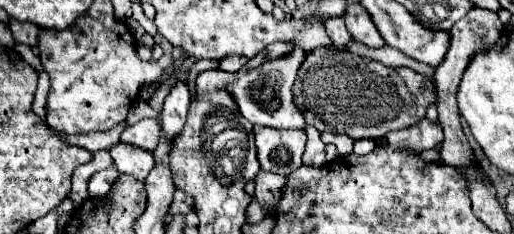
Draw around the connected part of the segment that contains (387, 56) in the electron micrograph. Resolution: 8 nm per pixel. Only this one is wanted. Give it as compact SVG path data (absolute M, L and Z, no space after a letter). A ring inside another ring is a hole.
M349 42L345 50L353 52L353 54L359 54L359 56L367 56L367 58L379 60L379 62L383 62L383 64L387 64L387 66L407 66L407 68L417 70L417 72L423 74L423 76L433 76L433 68L431 68L431 66L421 64L421 62L417 62L417 60L413 60L413 58L409 58L409 56L401 54L399 50L389 48L389 46L383 46L383 48L379 48L379 50L371 50L371 48L367 48L367 46L359 46L359 42Z

